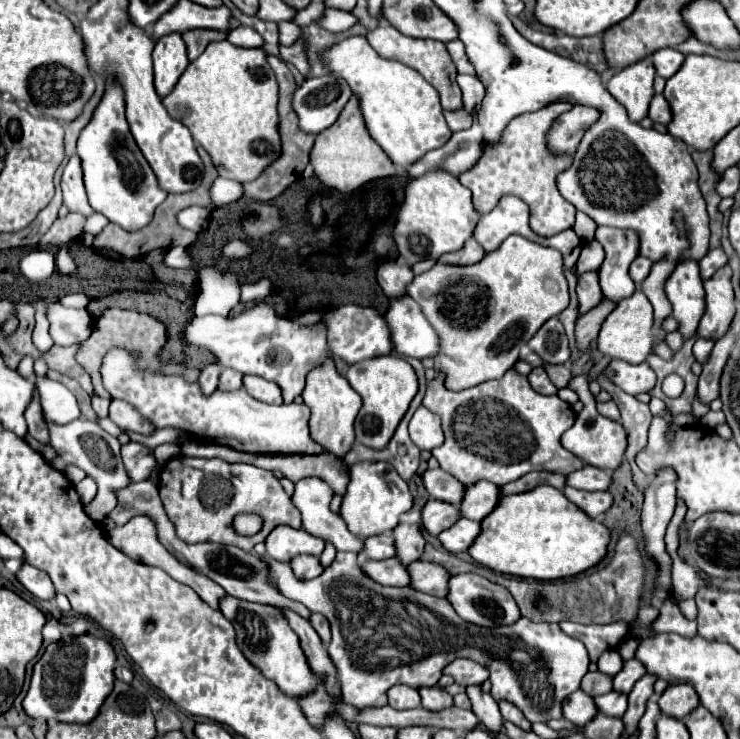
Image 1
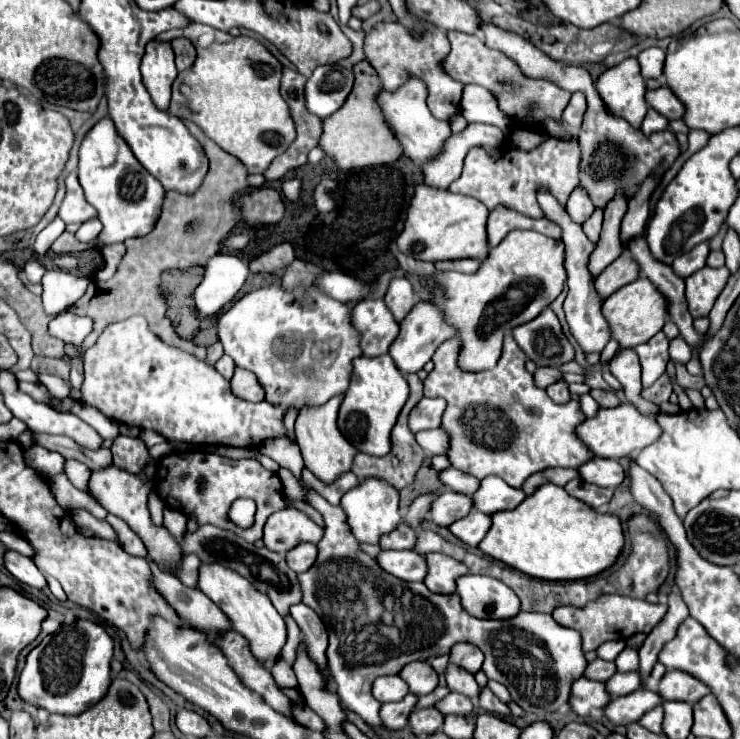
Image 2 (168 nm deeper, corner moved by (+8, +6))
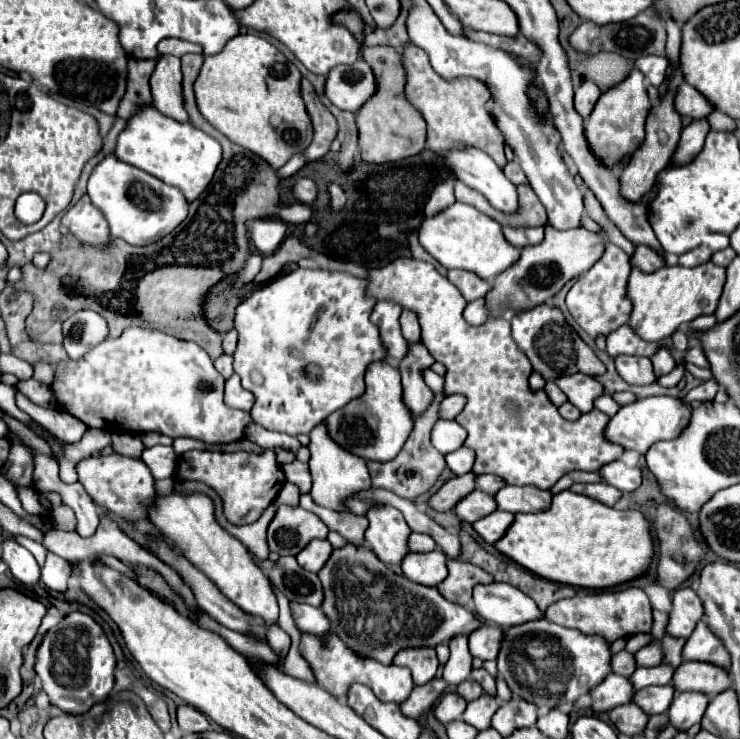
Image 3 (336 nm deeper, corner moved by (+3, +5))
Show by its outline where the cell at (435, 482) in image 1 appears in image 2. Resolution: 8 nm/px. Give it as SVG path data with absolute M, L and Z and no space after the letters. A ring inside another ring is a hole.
M447 468L447 470L439 472L439 478L441 478L441 482L443 482L445 486L449 486L451 490L461 492L461 494L467 494L467 496L471 496L473 492L477 492L479 482L481 482L481 480L477 480L475 476L469 476L469 474L465 474L465 472L457 470L457 468Z

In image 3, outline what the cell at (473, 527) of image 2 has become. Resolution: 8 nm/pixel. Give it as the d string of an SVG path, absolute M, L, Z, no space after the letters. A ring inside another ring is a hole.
M494 511L488 517L482 517L480 521L476 521L472 527L476 529L476 533L486 541L486 543L496 543L506 529L510 527L514 515L506 513L506 511Z

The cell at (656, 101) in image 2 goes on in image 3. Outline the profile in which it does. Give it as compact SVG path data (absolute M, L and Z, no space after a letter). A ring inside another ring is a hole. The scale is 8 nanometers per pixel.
M682 83L676 93L674 93L674 107L680 115L692 117L692 119L702 119L712 111L712 105L692 89L692 85Z

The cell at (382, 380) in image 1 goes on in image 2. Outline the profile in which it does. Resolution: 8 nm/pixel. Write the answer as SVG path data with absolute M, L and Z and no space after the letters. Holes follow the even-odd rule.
M387 354L377 358L359 356L353 360L353 376L339 408L337 426L341 434L349 440L349 444L353 444L359 452L371 456L385 456L391 452L391 430L407 398L409 398L407 380L397 370L391 356Z

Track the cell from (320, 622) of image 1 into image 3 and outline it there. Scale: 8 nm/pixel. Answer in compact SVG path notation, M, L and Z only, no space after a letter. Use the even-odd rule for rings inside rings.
M290 603L290 609L292 609L294 623L296 623L296 627L302 635L308 633L308 635L314 635L318 639L326 637L330 623L318 607L310 607L310 605L304 605L304 603Z

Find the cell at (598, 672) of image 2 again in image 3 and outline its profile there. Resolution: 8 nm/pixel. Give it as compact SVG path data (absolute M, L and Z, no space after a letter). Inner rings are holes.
M620 651L616 655L612 655L612 671L616 675L622 675L622 677L630 677L630 673L634 673L636 665L634 665L634 657L632 653L626 653L626 651Z

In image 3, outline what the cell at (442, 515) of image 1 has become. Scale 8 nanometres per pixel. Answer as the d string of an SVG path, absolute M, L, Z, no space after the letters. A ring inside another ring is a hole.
M472 491L470 495L466 495L464 499L460 499L454 507L454 513L458 515L458 519L474 523L482 517L486 517L488 513L492 513L496 509L494 505L494 497L482 493L482 491Z

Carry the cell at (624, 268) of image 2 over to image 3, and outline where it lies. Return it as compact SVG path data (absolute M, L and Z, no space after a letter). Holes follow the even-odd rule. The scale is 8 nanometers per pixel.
M638 245L634 255L630 257L630 265L640 269L642 273L654 273L658 271L660 267L666 265L664 257L658 257L658 253L654 253L650 247L644 247L644 245Z

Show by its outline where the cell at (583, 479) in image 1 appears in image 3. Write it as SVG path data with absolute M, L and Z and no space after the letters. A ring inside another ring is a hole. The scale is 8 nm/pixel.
M620 459L602 465L598 473L600 473L604 483L620 489L622 493L630 493L630 491L638 489L640 483L642 483L640 471L636 467L626 467Z

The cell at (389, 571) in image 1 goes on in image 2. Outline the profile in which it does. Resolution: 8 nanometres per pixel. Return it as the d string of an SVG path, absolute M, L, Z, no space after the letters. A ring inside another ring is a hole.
M383 550L377 562L385 572L409 582L425 580L423 576L427 574L425 556L417 554L415 550Z

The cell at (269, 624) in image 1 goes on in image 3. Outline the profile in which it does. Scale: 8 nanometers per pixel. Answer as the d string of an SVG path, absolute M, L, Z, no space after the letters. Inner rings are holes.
M172 493L168 497L158 497L158 505L150 511L150 519L234 605L238 605L244 613L262 619L266 627L278 623L278 603L270 581L258 567L254 567L248 549L214 521L214 505L206 495Z

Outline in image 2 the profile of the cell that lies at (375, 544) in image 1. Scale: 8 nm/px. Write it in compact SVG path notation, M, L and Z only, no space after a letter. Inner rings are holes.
M401 522L393 532L381 538L381 548L395 548L395 550L411 550L417 544L417 532Z

